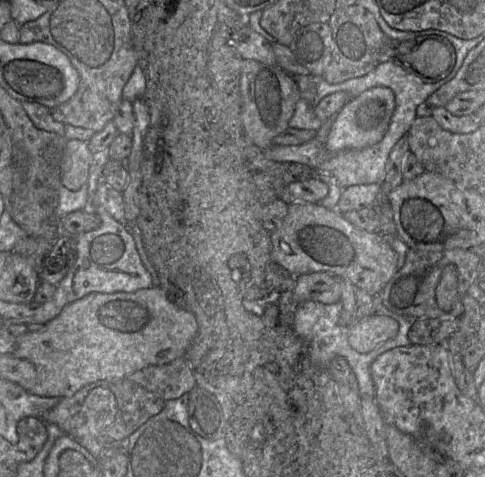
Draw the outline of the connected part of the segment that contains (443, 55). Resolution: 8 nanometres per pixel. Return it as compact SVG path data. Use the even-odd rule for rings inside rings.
M421 39L421 42L413 45L412 51L402 55L402 60L403 63L408 63L410 69L420 78L437 78L451 65L452 53L450 47L441 41Z

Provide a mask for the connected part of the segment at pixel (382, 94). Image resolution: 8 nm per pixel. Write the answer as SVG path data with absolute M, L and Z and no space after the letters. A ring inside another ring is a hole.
M370 88L357 97L353 97L344 107L327 120L331 121L331 127L325 148L331 153L345 150L366 148L380 142L385 135L389 118L395 108L395 97L392 92L383 88ZM370 100L381 101L386 106L383 114L372 126L360 125L360 111Z

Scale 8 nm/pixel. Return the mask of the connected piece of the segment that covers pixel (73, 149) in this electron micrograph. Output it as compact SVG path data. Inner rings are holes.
M68 139L61 159L61 183L69 190L87 185L92 152L87 141Z

